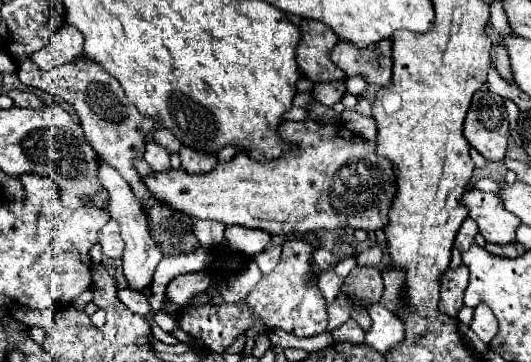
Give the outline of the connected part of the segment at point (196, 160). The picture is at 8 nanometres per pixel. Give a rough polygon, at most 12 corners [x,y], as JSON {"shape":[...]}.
{"shape":[[192,147],[180,149],[188,173],[206,173],[216,165],[216,155]]}

